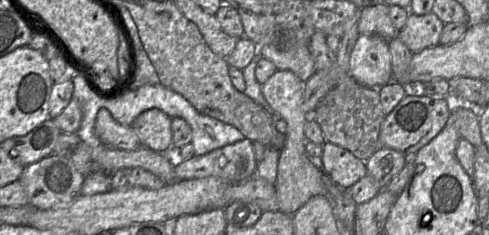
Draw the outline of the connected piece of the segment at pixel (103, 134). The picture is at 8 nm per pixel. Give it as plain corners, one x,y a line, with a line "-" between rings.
101,108
95,118
94,131
102,144
122,150
136,150
141,143
131,126
118,123
106,108

